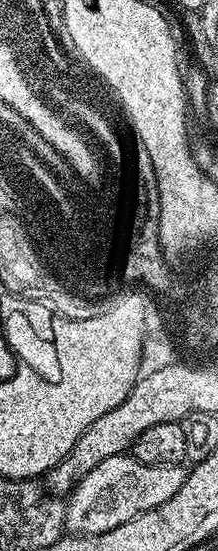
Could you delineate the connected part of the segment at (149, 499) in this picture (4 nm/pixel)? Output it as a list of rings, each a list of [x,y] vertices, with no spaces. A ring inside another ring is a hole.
[[[117,454],[104,464],[96,464],[84,480],[71,490],[66,507],[66,530],[71,535],[103,534],[112,528],[120,528],[120,524],[128,524],[136,516],[156,508],[167,502],[176,492],[180,492],[180,484],[184,484],[188,473],[185,465],[149,466],[137,462],[133,456]]]

